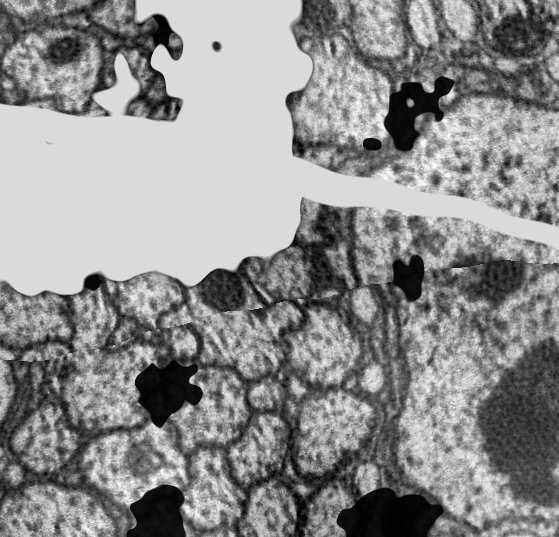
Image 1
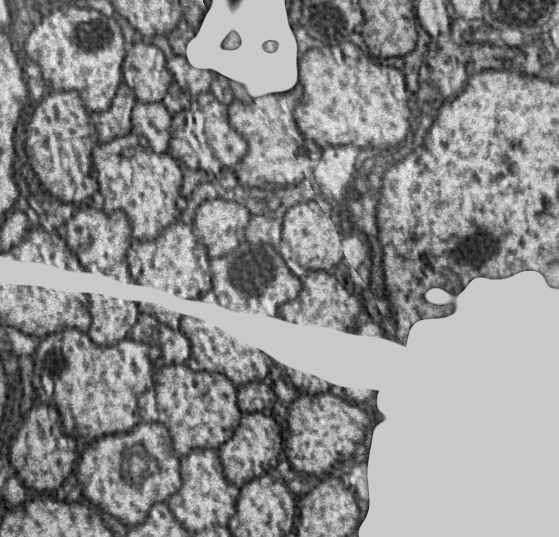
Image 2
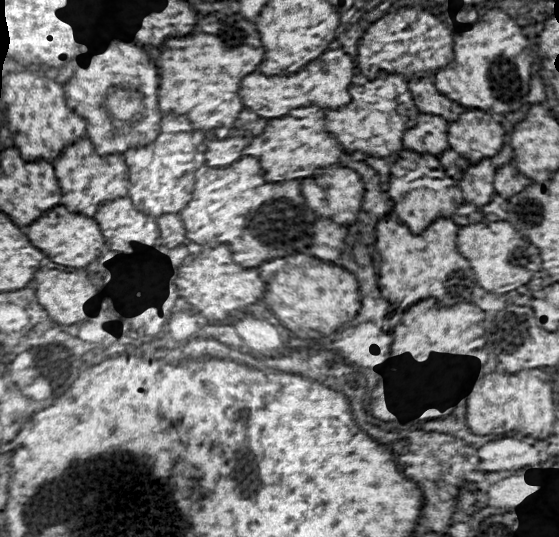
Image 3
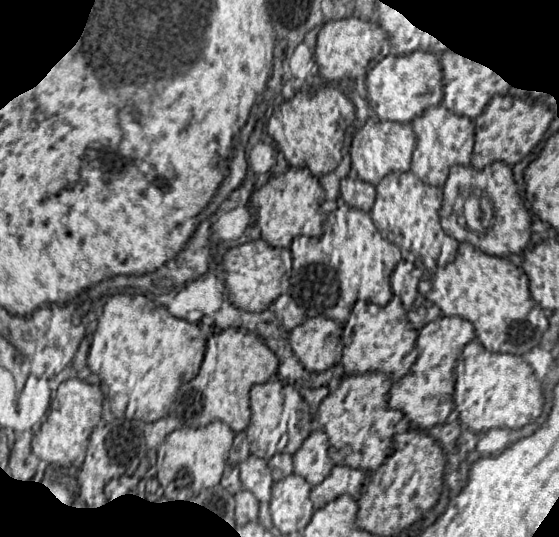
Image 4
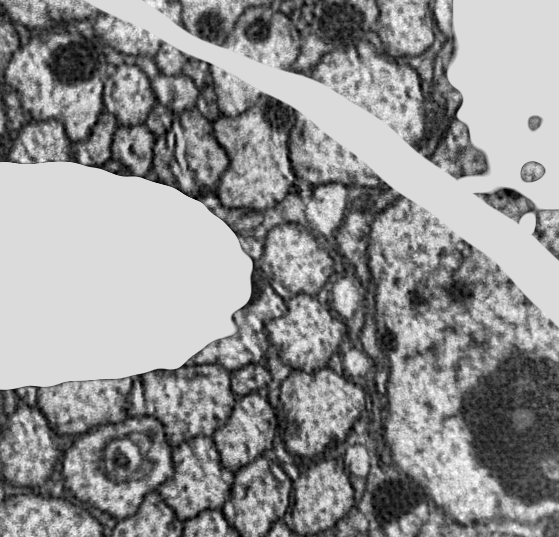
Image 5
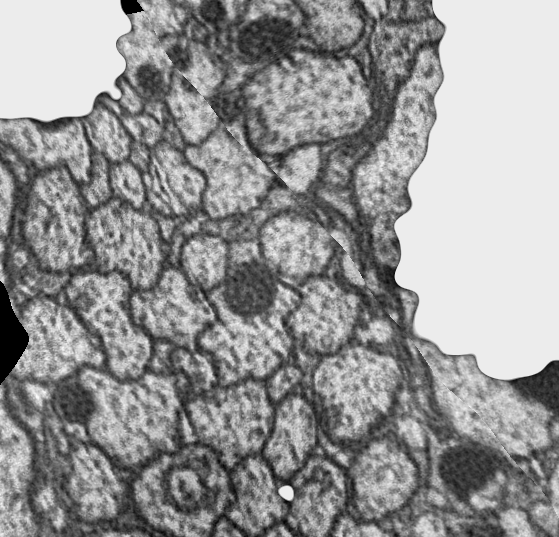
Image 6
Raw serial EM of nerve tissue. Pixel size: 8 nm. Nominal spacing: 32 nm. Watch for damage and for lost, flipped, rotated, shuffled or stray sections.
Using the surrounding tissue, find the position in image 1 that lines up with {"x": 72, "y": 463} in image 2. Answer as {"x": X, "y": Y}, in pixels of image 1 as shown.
{"x": 75, "y": 451}

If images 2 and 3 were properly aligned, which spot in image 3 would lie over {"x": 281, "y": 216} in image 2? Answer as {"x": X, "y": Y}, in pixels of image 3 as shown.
{"x": 344, "y": 265}

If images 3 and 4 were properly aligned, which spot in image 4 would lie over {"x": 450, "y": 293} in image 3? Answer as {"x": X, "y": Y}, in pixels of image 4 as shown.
{"x": 188, "y": 394}

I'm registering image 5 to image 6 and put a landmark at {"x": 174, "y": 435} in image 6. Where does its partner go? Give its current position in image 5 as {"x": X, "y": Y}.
{"x": 123, "y": 404}

